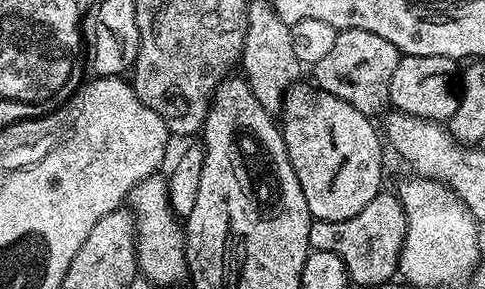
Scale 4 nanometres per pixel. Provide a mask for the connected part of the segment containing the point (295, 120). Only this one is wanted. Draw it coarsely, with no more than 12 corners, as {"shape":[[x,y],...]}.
{"shape":[[298,83],[279,124],[309,216],[342,221],[382,192],[366,114]]}

